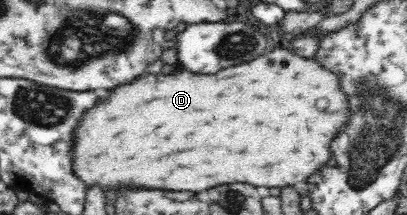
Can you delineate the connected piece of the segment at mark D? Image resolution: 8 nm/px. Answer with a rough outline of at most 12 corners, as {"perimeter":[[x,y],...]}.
{"perimeter":[[280,44],[141,75],[72,137],[85,187],[285,187],[339,81]]}

